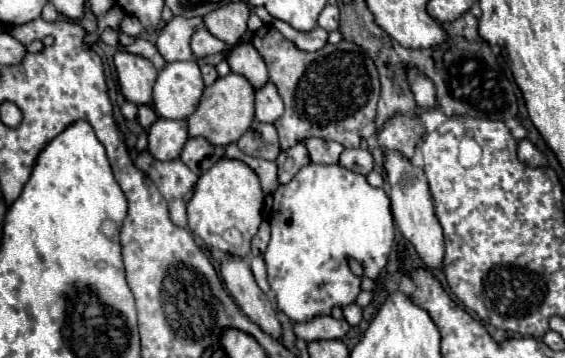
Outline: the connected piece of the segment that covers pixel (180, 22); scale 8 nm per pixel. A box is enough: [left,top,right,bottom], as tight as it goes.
[157,16,203,62]

